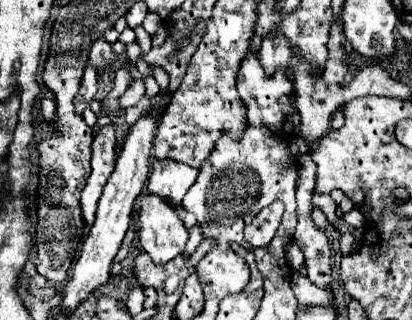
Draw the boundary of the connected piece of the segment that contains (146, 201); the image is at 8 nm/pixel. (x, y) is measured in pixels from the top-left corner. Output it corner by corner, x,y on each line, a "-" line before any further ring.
140,195
138,199
138,237
142,249
156,265
166,265
170,259
184,253
188,229
178,213
158,195

